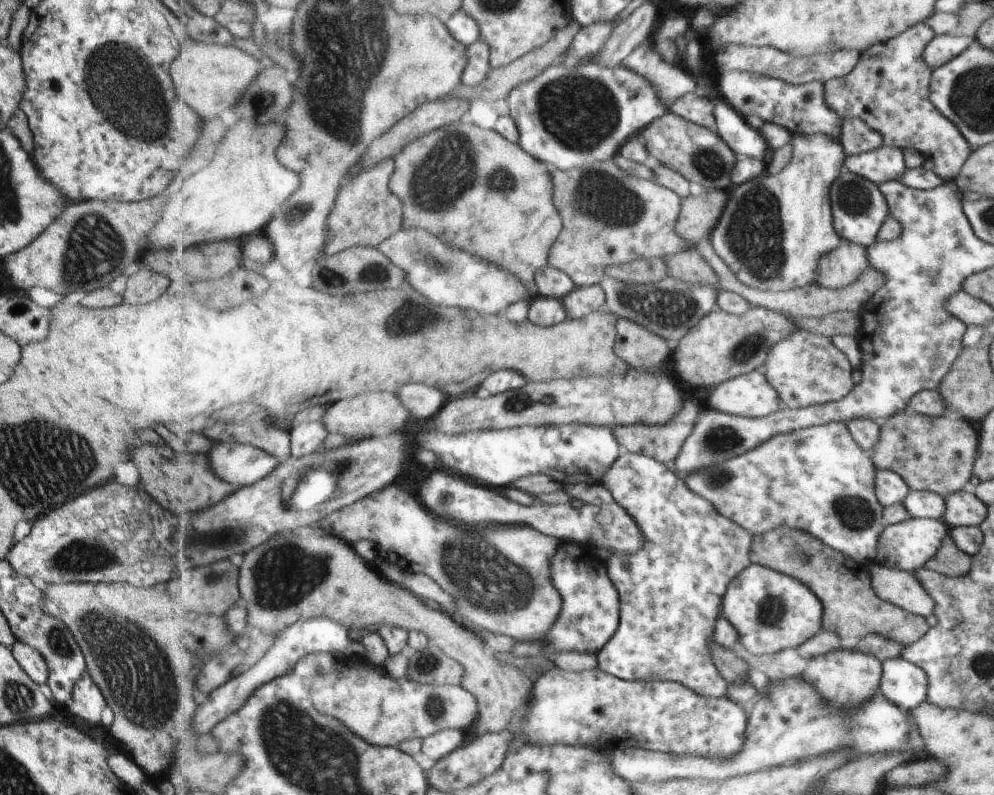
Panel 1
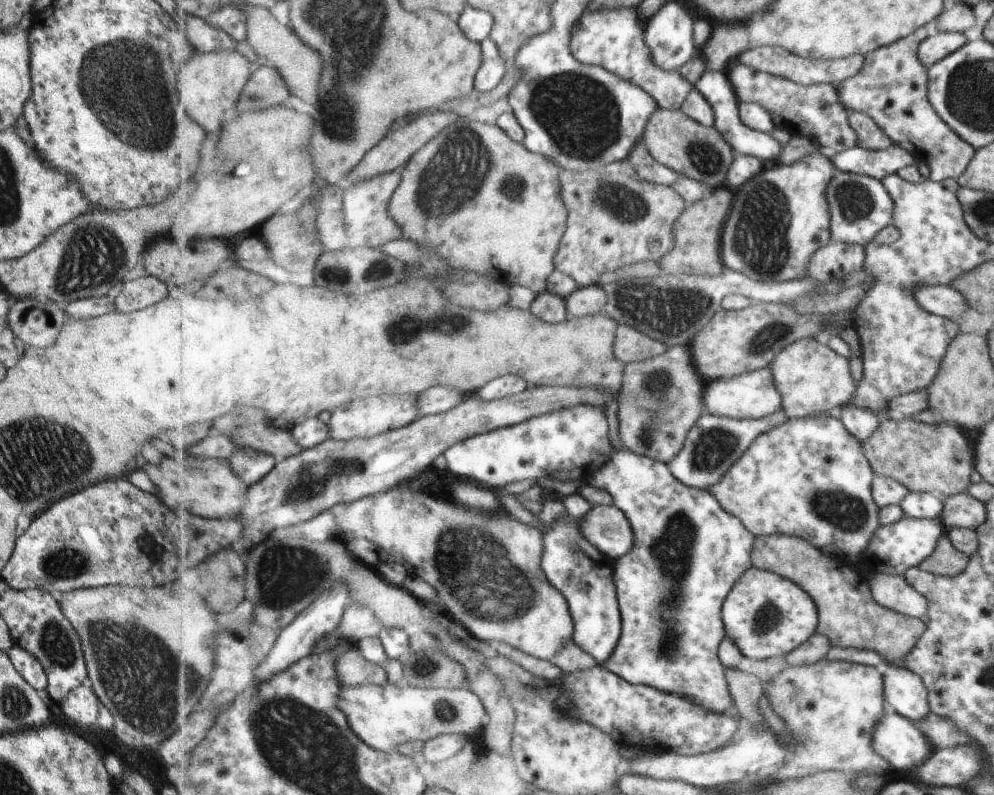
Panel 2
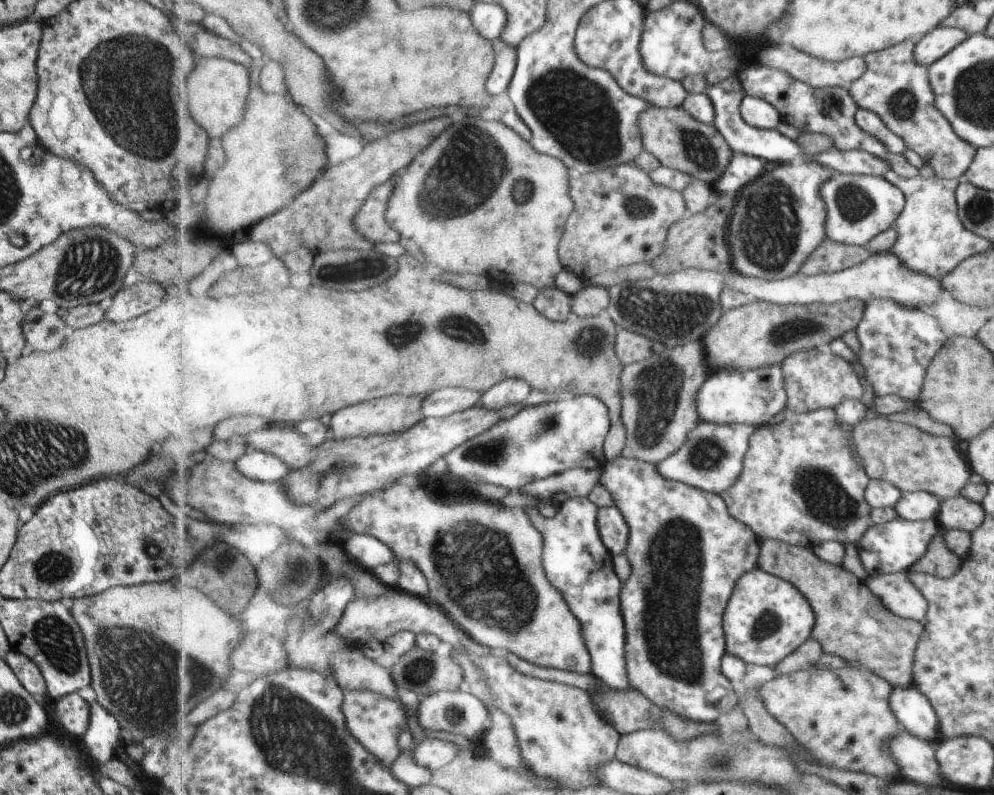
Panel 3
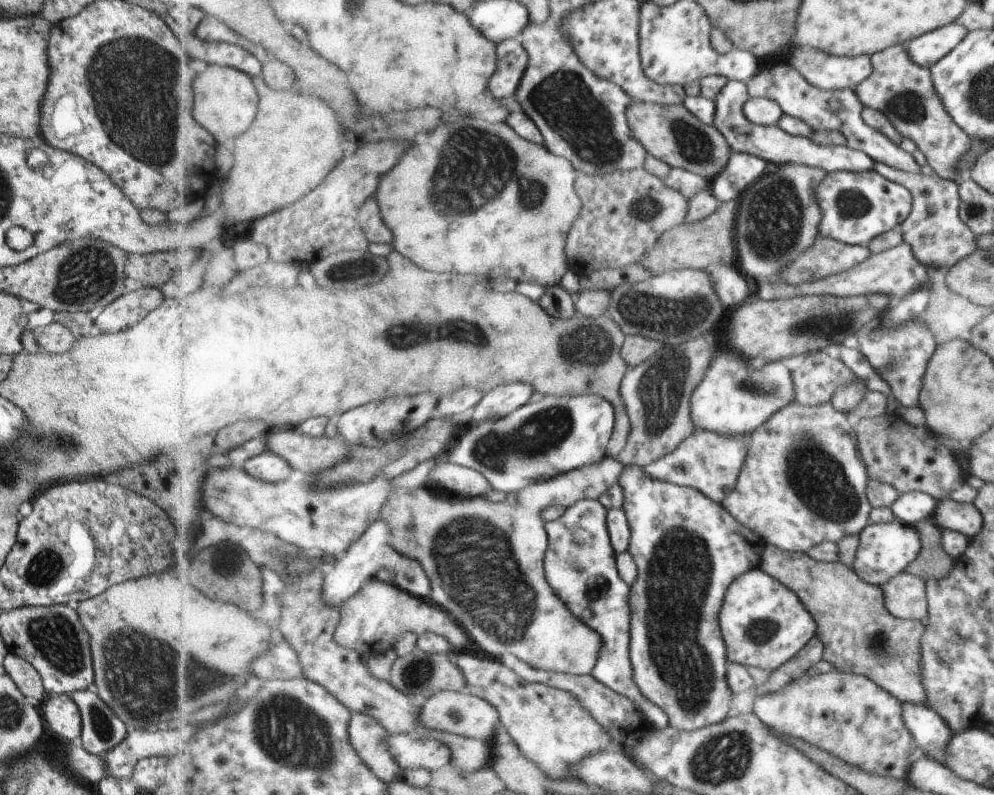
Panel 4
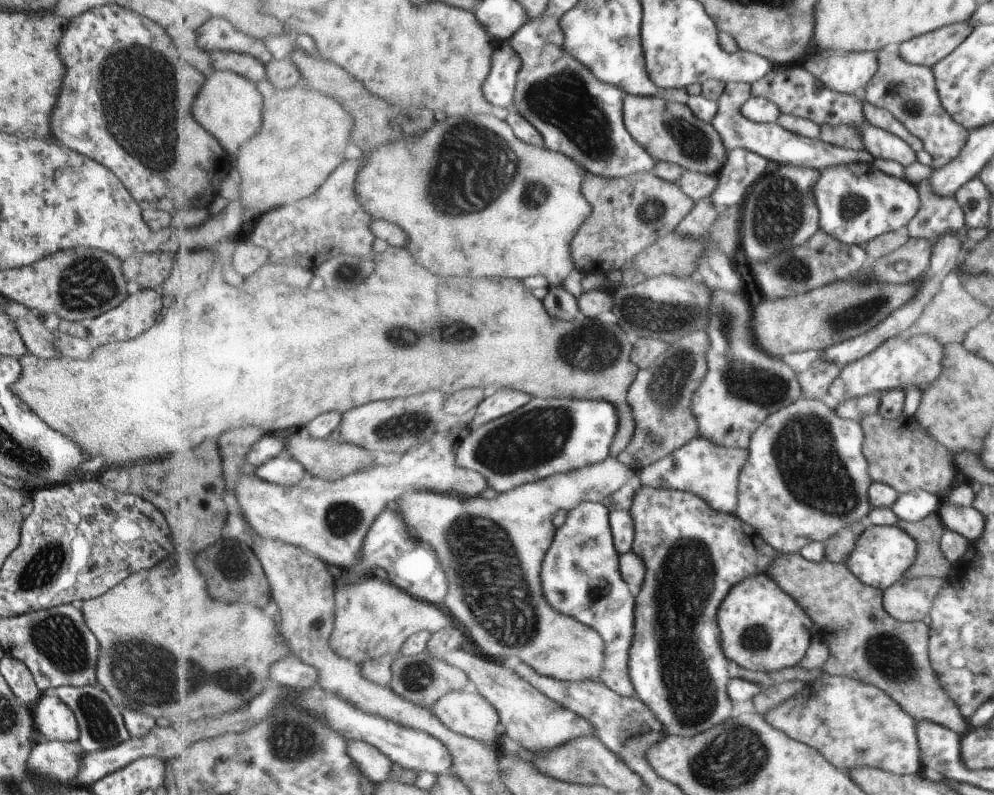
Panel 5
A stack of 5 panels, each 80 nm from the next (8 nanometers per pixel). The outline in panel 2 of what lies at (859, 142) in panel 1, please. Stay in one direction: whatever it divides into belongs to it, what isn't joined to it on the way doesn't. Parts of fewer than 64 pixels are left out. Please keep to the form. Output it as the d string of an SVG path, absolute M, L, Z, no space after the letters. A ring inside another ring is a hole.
M851 112L848 114L847 122L857 138L858 148L872 150L887 150L893 146L893 142L883 134L883 130L863 112Z

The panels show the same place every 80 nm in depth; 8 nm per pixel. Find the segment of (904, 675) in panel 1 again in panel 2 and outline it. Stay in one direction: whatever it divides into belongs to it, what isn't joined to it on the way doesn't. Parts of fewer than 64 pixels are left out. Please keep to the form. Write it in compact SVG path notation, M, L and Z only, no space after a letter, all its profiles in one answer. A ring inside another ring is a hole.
M894 662L881 667L884 676L885 707L907 718L919 727L929 714L929 704L921 680L907 668L899 668Z

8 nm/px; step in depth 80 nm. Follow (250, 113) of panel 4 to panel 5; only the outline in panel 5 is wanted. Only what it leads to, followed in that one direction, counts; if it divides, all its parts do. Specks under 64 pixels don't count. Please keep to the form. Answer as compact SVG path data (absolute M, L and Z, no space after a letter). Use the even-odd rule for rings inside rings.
M204 67L204 73L206 80L196 98L194 116L205 130L209 130L221 142L227 152L237 154L239 148L261 128L263 96L253 81L235 72Z

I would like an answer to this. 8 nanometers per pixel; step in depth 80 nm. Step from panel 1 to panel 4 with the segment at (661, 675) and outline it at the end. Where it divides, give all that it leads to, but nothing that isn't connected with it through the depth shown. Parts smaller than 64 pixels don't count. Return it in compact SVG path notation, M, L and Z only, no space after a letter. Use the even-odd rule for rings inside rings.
M637 464L625 465L625 476L621 476L621 484L625 490L625 504L623 509L629 516L631 529L633 530L632 542L628 550L636 557L637 565L640 566L639 580L630 588L632 589L631 605L633 608L633 630L632 630L632 668L633 676L636 678L636 684L641 690L641 694L645 700L649 700L653 706L659 708L670 720L670 727L681 732L693 732L701 728L709 727L723 723L725 718L731 712L733 706L733 692L729 684L727 684L727 652L725 640L721 630L720 613L724 608L725 600L728 597L729 588L741 576L755 568L760 568L764 556L764 550L767 543L763 537L758 537L752 529L740 524L739 520L733 516L731 512L722 505L713 502L711 498L697 488L691 486L681 486L677 484L667 484L661 480L655 480L647 472L645 467L637 466Z

